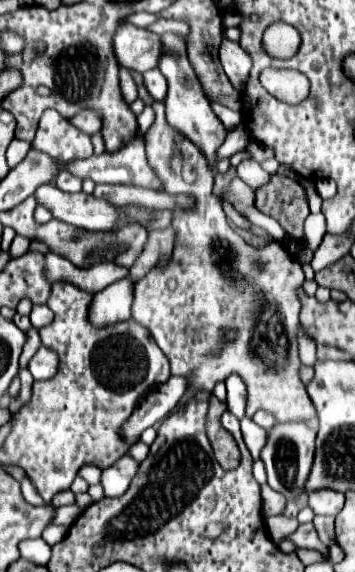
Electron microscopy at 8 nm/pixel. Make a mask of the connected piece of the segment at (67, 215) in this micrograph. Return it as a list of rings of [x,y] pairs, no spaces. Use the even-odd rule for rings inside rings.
[[[53,184],[39,186],[33,196],[37,204],[45,206],[55,220],[91,232],[111,232],[121,212],[121,208],[103,204],[103,200],[95,200],[91,194],[67,194]]]

